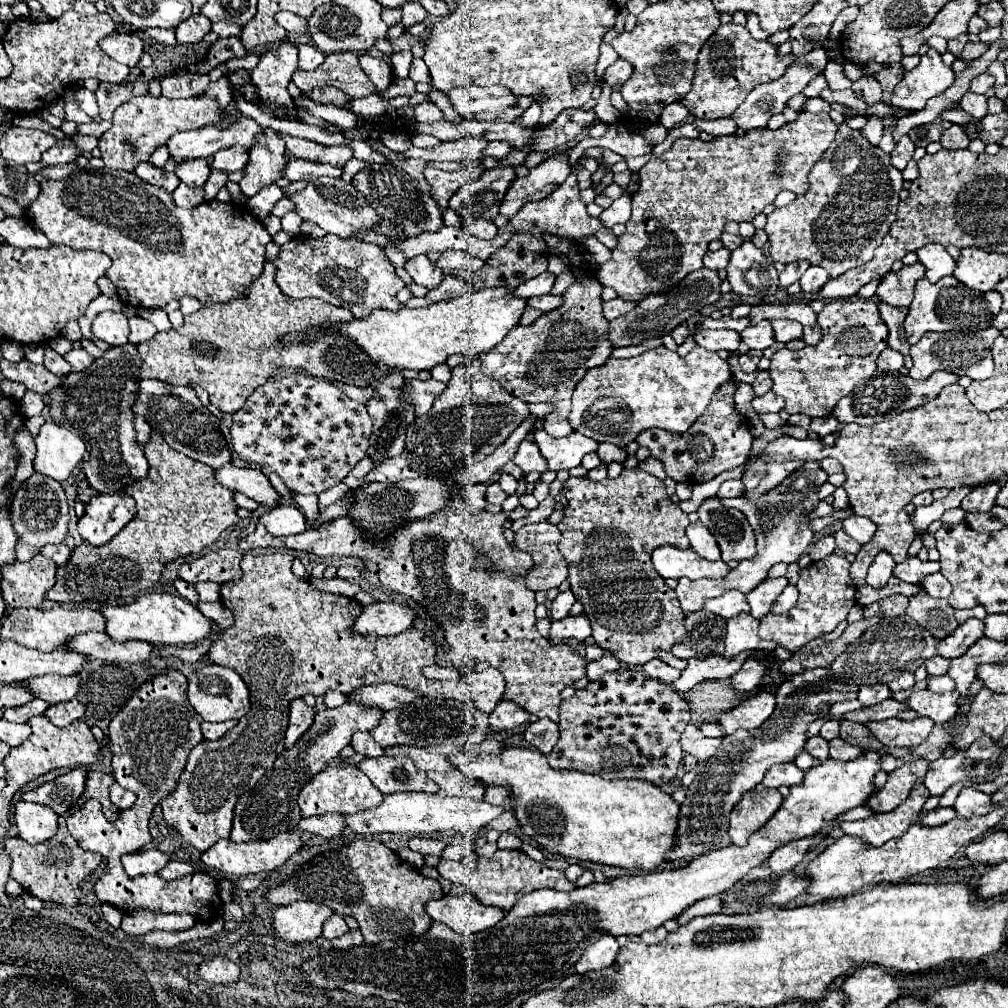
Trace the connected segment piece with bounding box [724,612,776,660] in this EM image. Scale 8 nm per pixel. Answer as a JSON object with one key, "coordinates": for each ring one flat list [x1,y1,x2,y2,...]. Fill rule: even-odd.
{"coordinates":[[738,614,736,618,728,620,726,626,726,650,724,650,724,658,734,658,736,654,744,652,744,650,768,650,772,652,776,648,774,642,762,640,758,636,758,624,760,620,754,618,752,614]]}

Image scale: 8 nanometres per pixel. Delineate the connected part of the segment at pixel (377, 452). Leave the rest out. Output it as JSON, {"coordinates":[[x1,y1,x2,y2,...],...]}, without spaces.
{"coordinates":[[394,370,380,386,378,386,378,398,372,398,372,402,368,402,368,414,374,420,374,428,372,428,372,436,370,436,370,448,366,452,366,456,372,460,374,466,378,466,382,460,398,456,404,452,404,440,406,440,406,428,414,422,414,414,412,414,412,406,408,406,408,402,404,402,400,398,400,386,404,386,404,378,400,376,400,370]]}

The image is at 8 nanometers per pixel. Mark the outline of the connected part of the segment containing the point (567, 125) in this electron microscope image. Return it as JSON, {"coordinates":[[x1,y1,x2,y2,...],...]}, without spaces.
{"coordinates":[[568,108,564,112,558,114,558,118,548,124,548,126,542,126,542,128,524,128,520,124,520,120,514,120,514,122,482,122,482,120,462,120,462,122,448,122,448,120,442,120,442,122,432,122,432,124,424,124,424,122,416,122,412,120,408,126,402,126,400,130,406,132,406,134,430,134,430,136,436,136,438,140,446,142,446,140,460,140,464,136,476,136,476,138,486,138,488,142,490,140,500,140,500,142,508,142,510,148,514,150,522,150,522,152,552,152,556,148,562,148,562,146,568,146,576,140,576,136,584,134,596,120,596,114,592,110,574,110,574,108]]}

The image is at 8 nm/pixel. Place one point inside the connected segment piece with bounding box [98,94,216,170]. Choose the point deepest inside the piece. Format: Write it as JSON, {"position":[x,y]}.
{"position":[139,126]}

